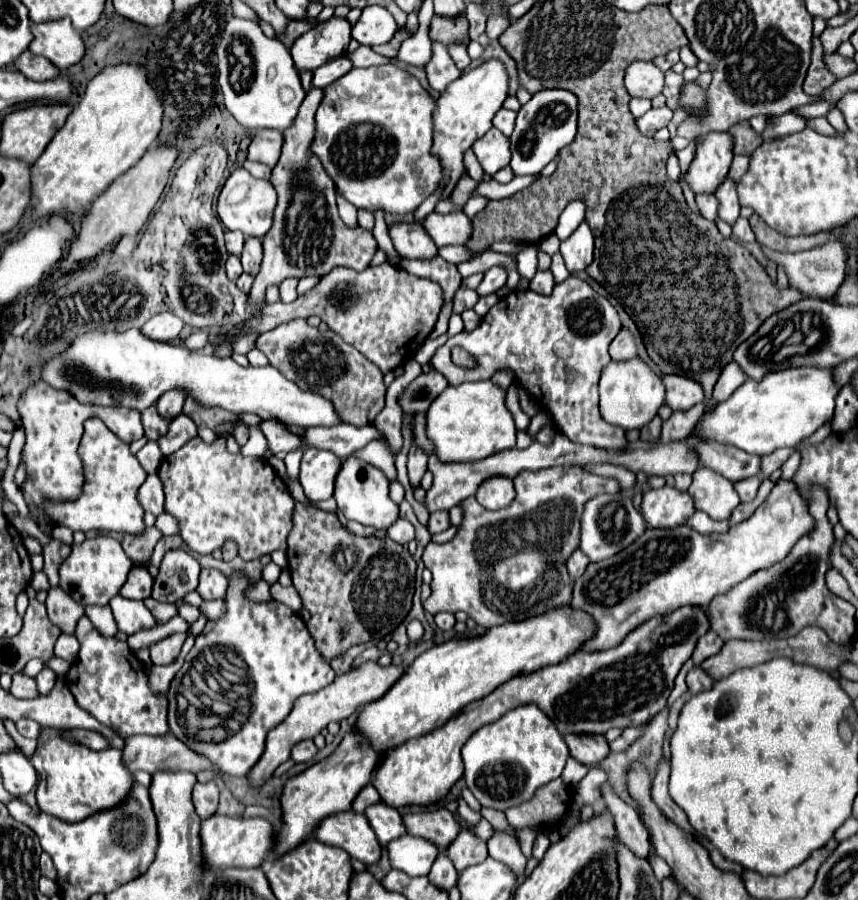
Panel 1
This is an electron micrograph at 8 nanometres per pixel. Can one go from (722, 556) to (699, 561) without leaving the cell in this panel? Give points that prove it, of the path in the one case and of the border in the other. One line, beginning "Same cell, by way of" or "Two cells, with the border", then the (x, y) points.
Same cell, by way of (711, 561)

